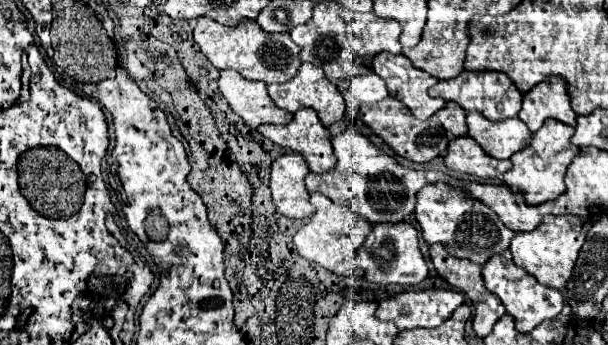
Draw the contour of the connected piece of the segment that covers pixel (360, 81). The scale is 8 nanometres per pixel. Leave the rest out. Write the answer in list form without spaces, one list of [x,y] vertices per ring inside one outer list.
[[[368,71],[364,75],[356,75],[350,81],[350,93],[362,103],[376,103],[376,101],[388,97],[384,79],[380,79],[380,75],[376,75],[374,71]]]

